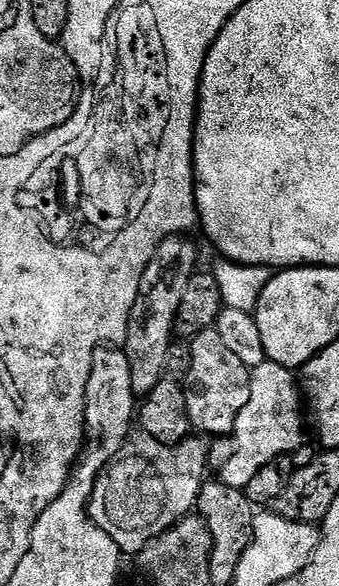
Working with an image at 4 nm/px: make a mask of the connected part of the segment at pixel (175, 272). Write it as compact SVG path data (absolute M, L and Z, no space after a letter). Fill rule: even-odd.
M181 235L168 237L157 249L155 269L161 274L148 282L147 288L137 297L135 307L131 311L131 319L127 327L127 339L123 346L127 355L127 363L131 363L132 391L138 397L149 394L166 378L167 353L175 342L174 329L180 304L183 300L188 281L195 274L197 265L197 249Z

